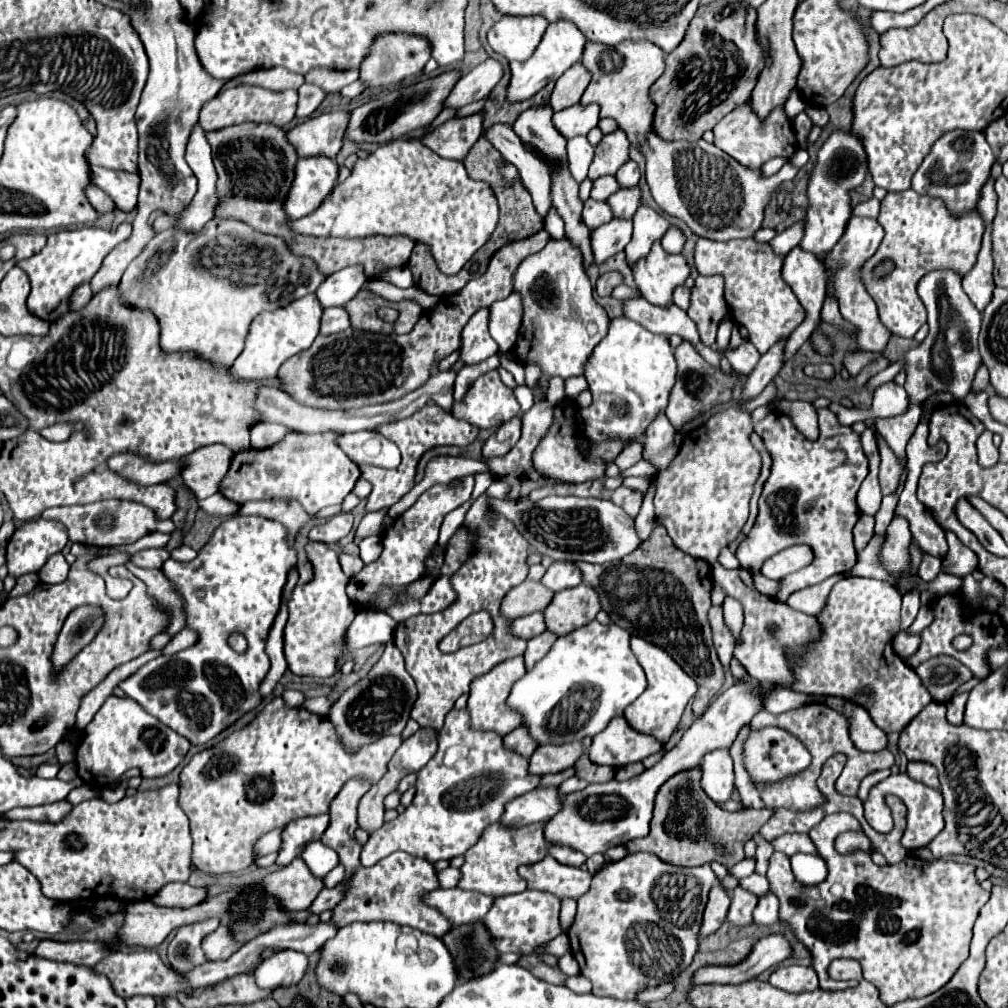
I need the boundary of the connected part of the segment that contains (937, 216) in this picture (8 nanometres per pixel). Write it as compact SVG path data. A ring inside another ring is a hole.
M911 188L905 192L889 192L881 200L879 224L885 230L885 238L879 250L865 262L863 282L877 304L883 326L891 334L913 338L917 330L927 322L927 310L917 296L917 282L935 268L953 270L957 274L961 272L961 276L971 270L981 250L981 236L985 232L985 224L977 208L975 212L971 210L955 216L947 210L943 200L933 196L921 196ZM883 260L891 260L895 268L889 274L877 278L873 270Z

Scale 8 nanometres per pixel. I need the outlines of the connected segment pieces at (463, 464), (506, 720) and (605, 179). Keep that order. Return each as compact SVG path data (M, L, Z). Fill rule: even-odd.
M437 456L427 464L425 478L397 504L389 508L389 516L397 518L401 516L407 508L415 504L415 500L433 484L449 484L461 476L467 474L479 474L479 472L490 473L489 466L485 462L475 462L469 458L451 458L451 456Z
M515 656L509 660L503 660L497 664L493 670L489 670L485 676L479 676L471 684L471 694L469 694L469 712L471 712L471 728L477 730L493 730L501 736L507 736L511 730L519 728L523 724L523 716L507 706L507 696L511 692L511 686L525 674L525 664L523 656Z
M601 176L597 182L593 182L591 198L595 198L595 200L607 200L617 190L619 190L619 184L617 184L615 176Z

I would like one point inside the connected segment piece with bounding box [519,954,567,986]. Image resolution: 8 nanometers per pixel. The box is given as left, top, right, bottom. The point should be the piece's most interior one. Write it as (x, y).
(552, 974)

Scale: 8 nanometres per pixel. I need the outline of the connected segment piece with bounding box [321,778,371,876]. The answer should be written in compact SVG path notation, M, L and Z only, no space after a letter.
M351 778L329 806L331 822L321 842L339 854L341 864L347 870L347 876L351 876L361 866L359 862L361 846L355 840L355 830L359 828L357 802L369 788L371 784L365 778Z

